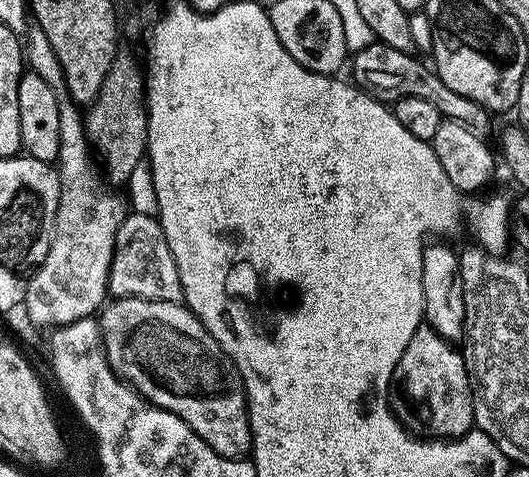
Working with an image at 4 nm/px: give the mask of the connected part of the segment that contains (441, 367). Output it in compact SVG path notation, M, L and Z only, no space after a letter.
M422 325L415 329L415 333L411 333L411 341L407 341L407 349L403 349L403 357L399 357L393 370L389 385L389 410L407 430L421 437L468 436L474 430L473 387L465 368L465 356L433 327Z

